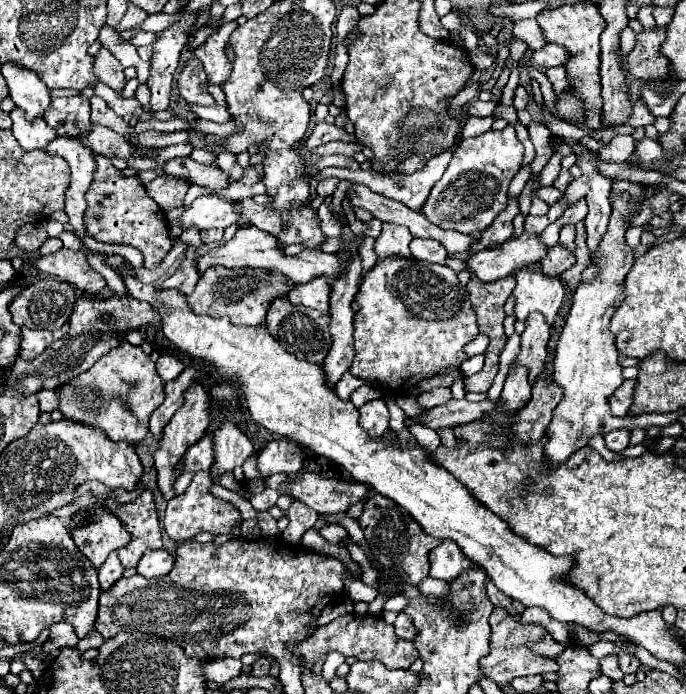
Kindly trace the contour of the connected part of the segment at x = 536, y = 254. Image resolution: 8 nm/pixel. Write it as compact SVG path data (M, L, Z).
M524 232L520 238L504 242L500 250L482 250L472 254L464 264L478 280L492 282L520 270L526 264L540 262L546 256L546 250L548 248L538 240L538 236Z

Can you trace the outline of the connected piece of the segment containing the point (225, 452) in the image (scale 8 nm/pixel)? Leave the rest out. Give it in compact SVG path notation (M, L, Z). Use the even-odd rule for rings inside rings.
M224 420L214 428L214 432L208 432L214 442L214 468L212 476L214 482L218 482L218 474L232 472L236 466L242 466L242 462L252 454L252 442L240 432L240 428L232 420Z

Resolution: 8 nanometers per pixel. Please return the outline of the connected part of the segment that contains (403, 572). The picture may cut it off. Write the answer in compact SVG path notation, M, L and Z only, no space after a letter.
M374 494L364 504L364 512L358 518L358 524L364 530L364 536L372 546L374 558L384 566L386 572L398 576L400 580L404 580L406 584L412 584L412 586L418 586L418 582L428 576L430 564L426 560L426 554L430 552L430 548L438 546L440 540L428 536L420 528L420 524L416 520L412 520L412 516L408 512L404 512L404 508L400 508L396 502L392 502L390 498L382 496L382 494Z

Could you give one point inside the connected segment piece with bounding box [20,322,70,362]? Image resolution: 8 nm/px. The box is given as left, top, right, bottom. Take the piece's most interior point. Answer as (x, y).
(34, 343)

